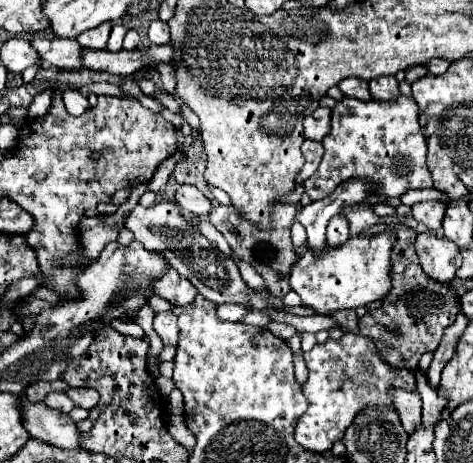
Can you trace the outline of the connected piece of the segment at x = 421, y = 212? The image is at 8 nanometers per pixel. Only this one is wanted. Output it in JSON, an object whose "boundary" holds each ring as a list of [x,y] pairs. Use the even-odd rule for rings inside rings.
{"boundary":[[[420,202],[412,206],[412,216],[416,222],[422,222],[428,230],[440,230],[446,206],[442,202]]]}

